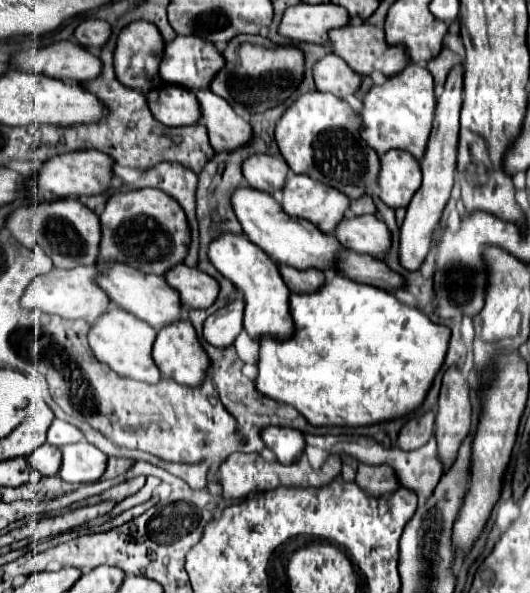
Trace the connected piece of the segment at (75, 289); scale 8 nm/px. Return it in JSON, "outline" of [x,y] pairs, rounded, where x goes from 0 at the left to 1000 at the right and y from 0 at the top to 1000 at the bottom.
{"outline":[[[147,449],[136,455],[98,452],[98,459],[64,469],[45,499],[38,503],[38,516],[45,523],[75,523],[87,530],[106,530],[113,536],[158,536],[166,546],[177,543],[189,530],[200,526],[204,499],[177,476],[181,455],[177,449]]]}

